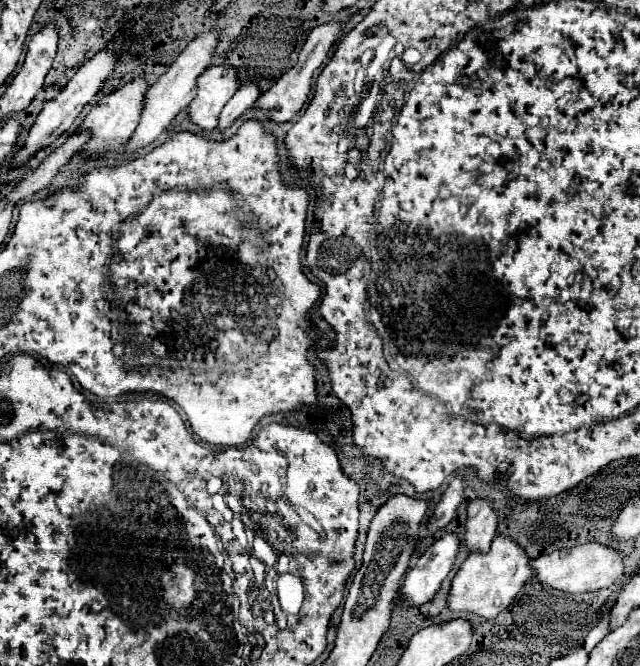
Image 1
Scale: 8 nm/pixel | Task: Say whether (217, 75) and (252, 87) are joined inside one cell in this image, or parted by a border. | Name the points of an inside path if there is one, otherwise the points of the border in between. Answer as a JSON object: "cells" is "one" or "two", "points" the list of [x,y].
{"cells":"two","points":[[217,128],[224,106],[226,106],[228,100],[234,96],[241,85]]}

